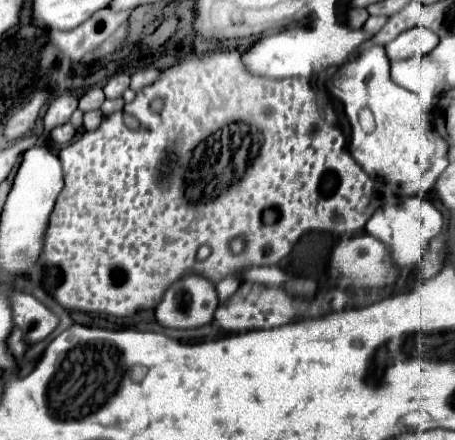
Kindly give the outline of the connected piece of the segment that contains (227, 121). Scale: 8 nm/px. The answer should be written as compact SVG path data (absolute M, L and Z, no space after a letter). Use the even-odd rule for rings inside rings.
M237 49L231 51L215 51L215 53L203 53L189 59L183 59L181 63L161 71L159 79L141 91L137 91L135 99L127 103L121 111L115 111L113 115L107 115L103 123L95 131L85 131L79 139L71 141L65 149L61 149L59 159L65 169L65 187L57 197L55 209L51 213L47 237L45 237L45 251L43 261L49 267L59 267L63 273L61 285L55 289L55 299L65 309L77 309L85 313L109 313L115 317L131 317L137 311L153 309L159 303L159 297L167 291L167 287L181 279L185 273L199 273L211 279L213 283L219 283L227 275L241 271L249 265L277 265L297 243L297 239L305 231L329 231L333 235L341 233L355 233L365 227L369 217L373 215L373 201L377 197L375 181L355 163L347 149L347 141L341 129L331 127L323 119L325 109L325 93L317 85L317 81L307 79L267 79L251 75L243 61L241 53ZM161 99L163 107L161 111L151 109L151 101ZM125 115L133 115L139 121L139 129L129 129L125 125ZM241 237L245 241L245 247L239 255L233 255L229 249L229 243ZM201 245L211 247L211 255L205 261L197 261L197 249Z

